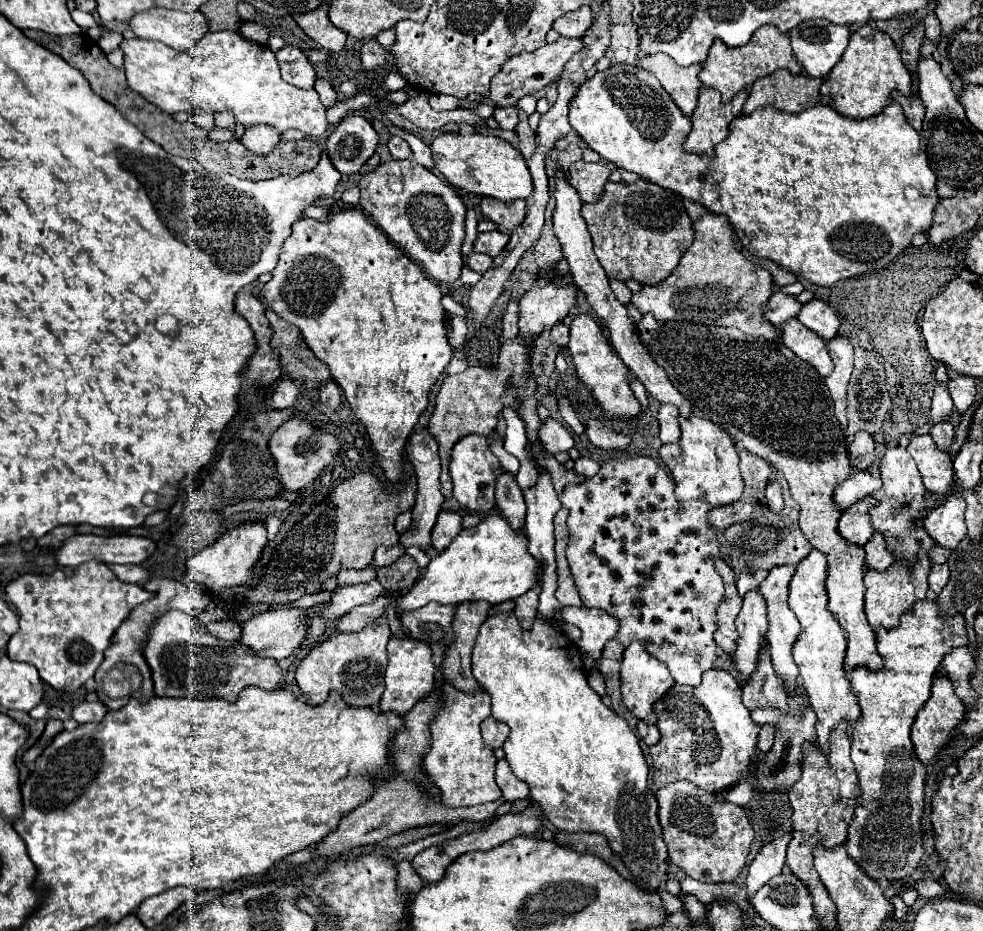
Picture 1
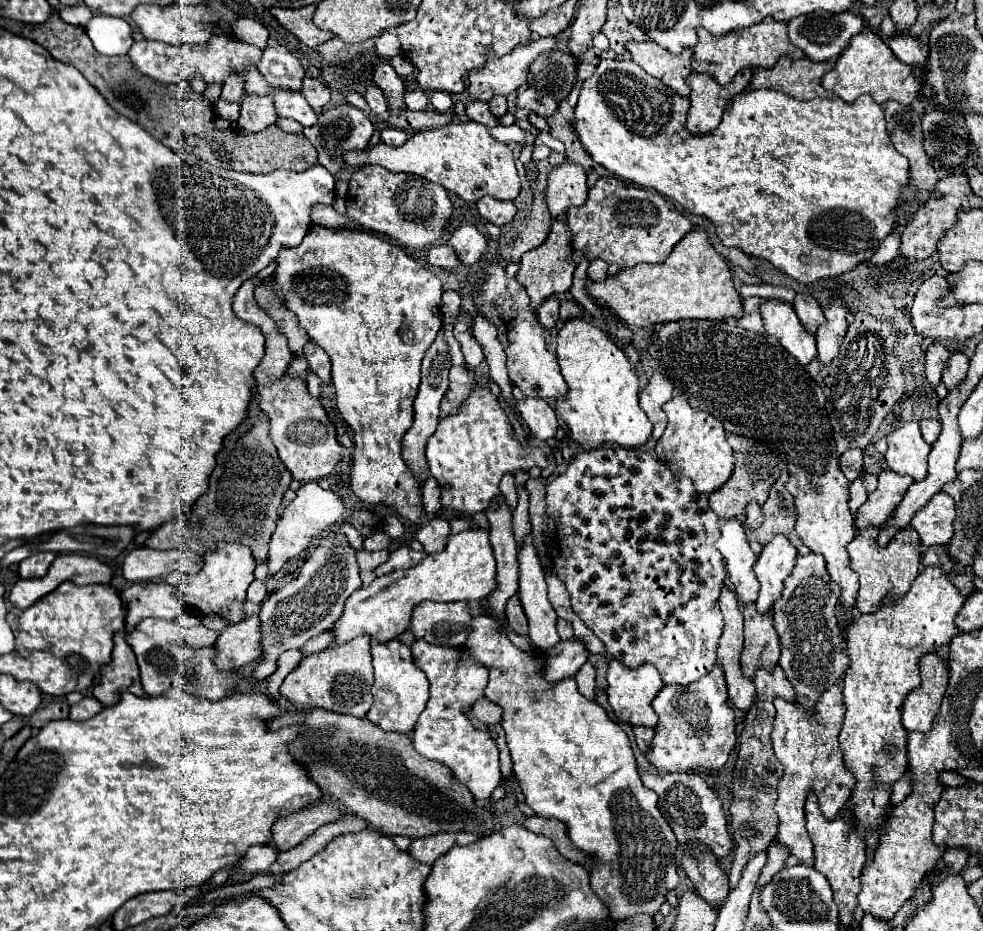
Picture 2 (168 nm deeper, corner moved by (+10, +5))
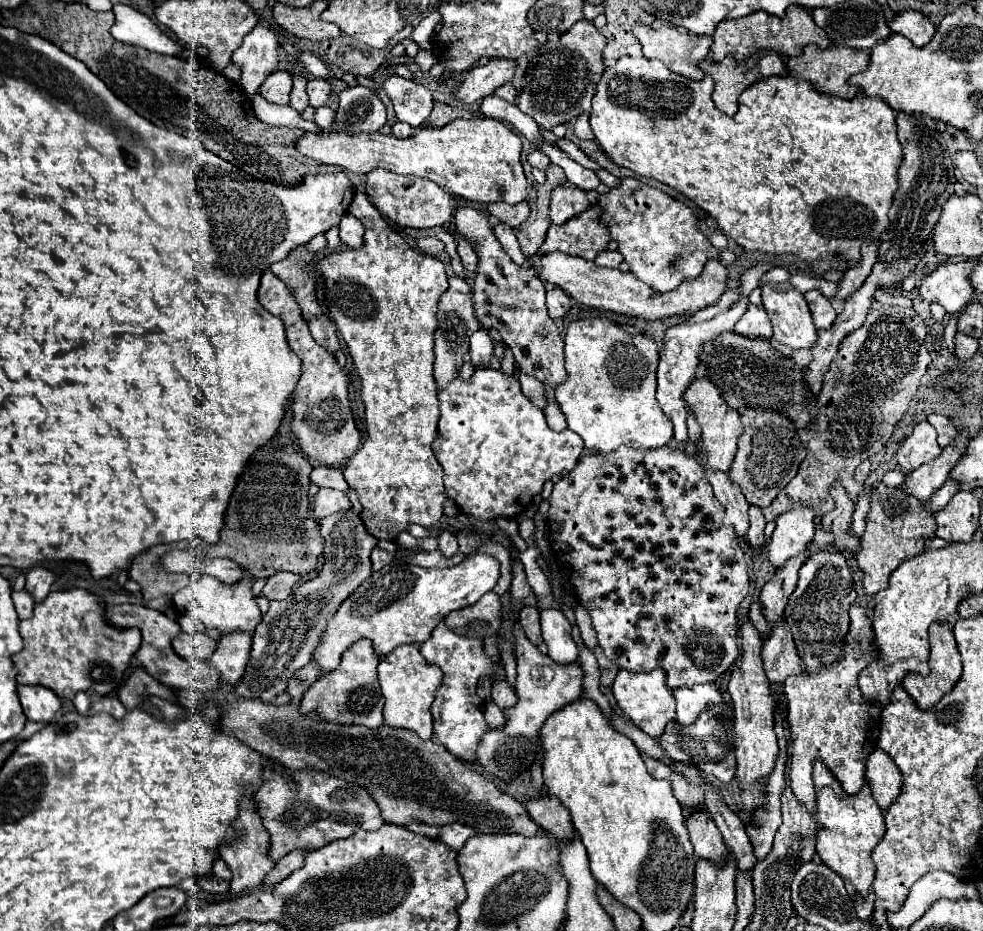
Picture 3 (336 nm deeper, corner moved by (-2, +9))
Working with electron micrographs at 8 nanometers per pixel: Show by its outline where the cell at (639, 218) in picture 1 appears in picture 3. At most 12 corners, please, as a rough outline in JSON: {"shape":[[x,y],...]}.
{"shape":[[638,179],[598,195],[658,293],[720,259],[692,209]]}

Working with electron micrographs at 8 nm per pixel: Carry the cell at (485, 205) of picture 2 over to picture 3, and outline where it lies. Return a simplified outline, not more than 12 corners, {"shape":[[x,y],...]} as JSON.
{"shape":[[526,201],[488,205],[488,213],[508,227],[518,227],[528,219]]}

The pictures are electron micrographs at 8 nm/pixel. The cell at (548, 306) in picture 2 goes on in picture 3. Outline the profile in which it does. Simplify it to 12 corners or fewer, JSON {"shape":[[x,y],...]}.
{"shape":[[562,289],[546,293],[550,317],[568,313],[572,301]]}

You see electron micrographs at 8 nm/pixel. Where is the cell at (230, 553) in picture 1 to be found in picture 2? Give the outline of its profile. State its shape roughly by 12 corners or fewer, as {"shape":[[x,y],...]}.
{"shape":[[218,541],[194,575],[170,575],[186,607],[244,619],[256,559]]}

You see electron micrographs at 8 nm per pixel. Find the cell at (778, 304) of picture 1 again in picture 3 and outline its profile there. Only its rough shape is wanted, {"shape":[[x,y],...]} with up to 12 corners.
{"shape":[[748,305],[734,333],[770,339],[772,327],[762,307]]}

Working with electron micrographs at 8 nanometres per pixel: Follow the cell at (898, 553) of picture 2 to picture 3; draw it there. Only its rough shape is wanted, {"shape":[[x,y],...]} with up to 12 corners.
{"shape":[[876,481],[856,549],[864,593],[924,551],[936,521],[902,487]]}

